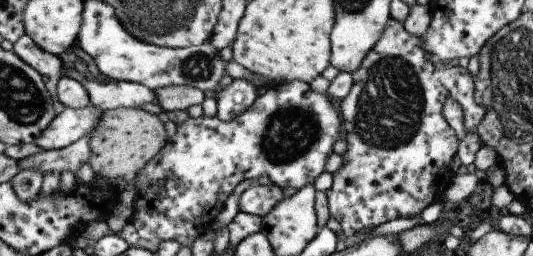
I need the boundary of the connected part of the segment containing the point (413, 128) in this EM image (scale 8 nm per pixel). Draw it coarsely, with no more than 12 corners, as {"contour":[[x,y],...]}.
{"contour":[[391,17],[336,103],[343,234],[441,198],[485,113]]}

